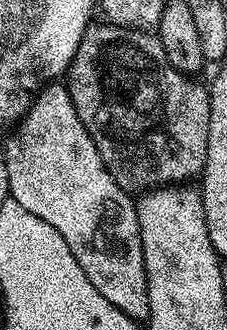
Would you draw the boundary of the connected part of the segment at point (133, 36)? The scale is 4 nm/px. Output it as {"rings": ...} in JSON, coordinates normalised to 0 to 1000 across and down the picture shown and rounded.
{"rings":[[[396,76],[374,94],[295,215],[295,258],[348,364],[366,364],[366,388],[419,424],[419,448],[436,448],[436,473],[507,558],[559,582],[634,582],[731,558],[815,558],[863,527],[899,530],[930,388],[925,276],[762,203],[687,100],[441,76]]]}

